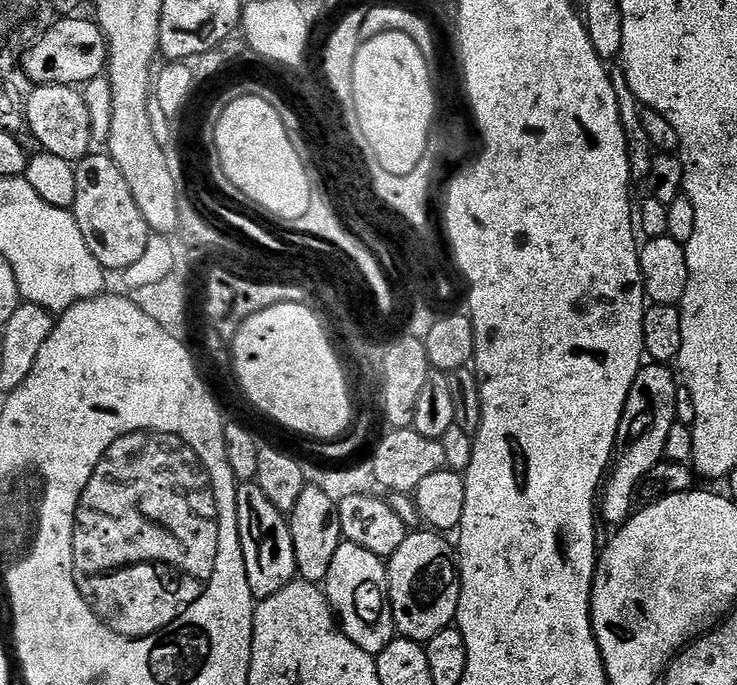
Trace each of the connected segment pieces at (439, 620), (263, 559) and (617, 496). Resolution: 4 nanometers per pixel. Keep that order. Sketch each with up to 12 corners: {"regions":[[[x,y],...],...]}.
{"regions":[[[412,530],[387,557],[388,600],[403,639],[453,627],[454,548]],[[254,482],[236,486],[252,599],[297,579],[289,517]],[[648,362],[620,413],[598,512],[619,526],[665,459],[677,377]]]}

